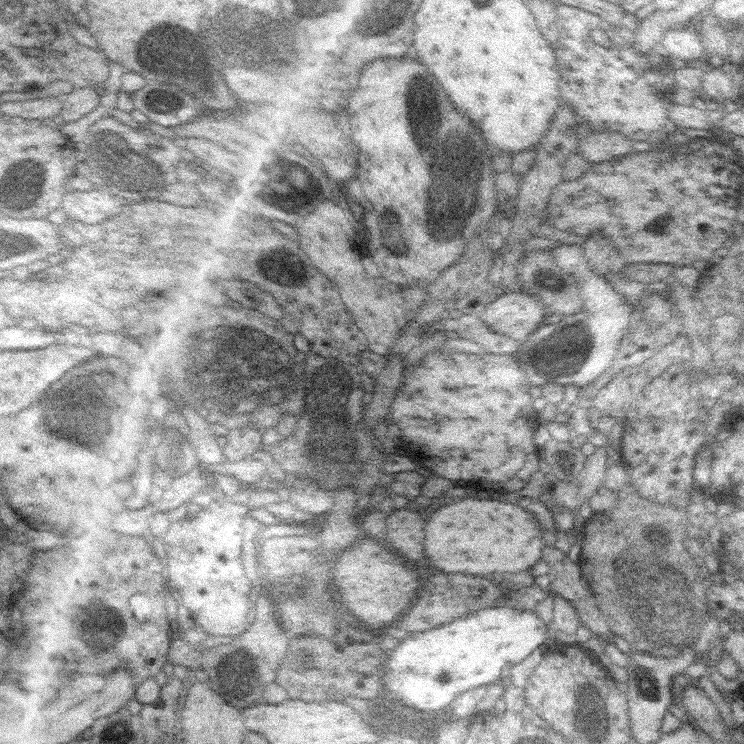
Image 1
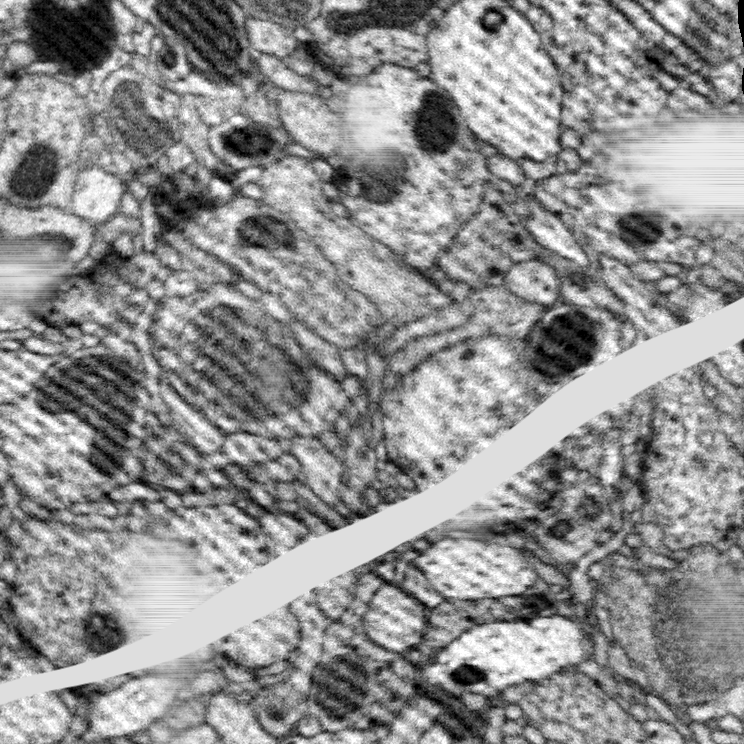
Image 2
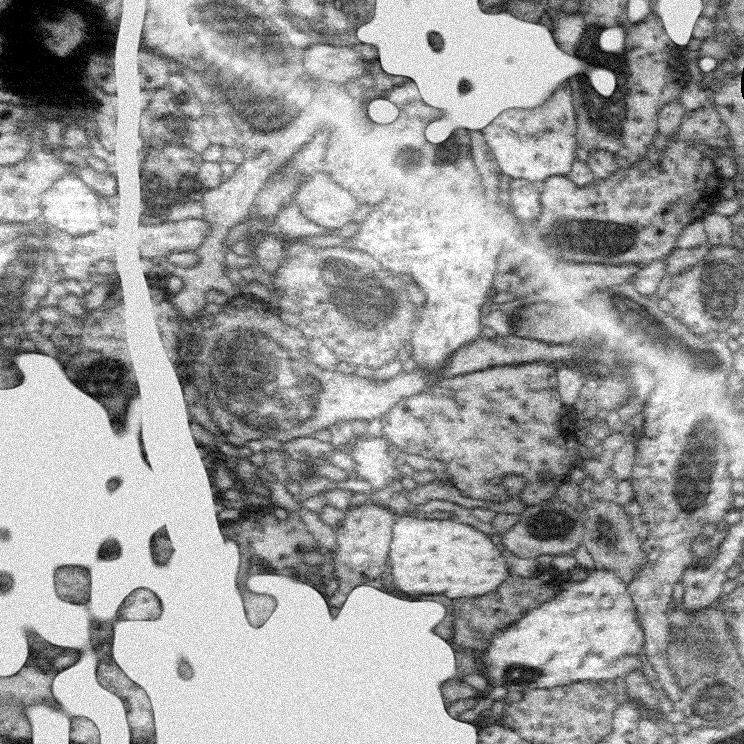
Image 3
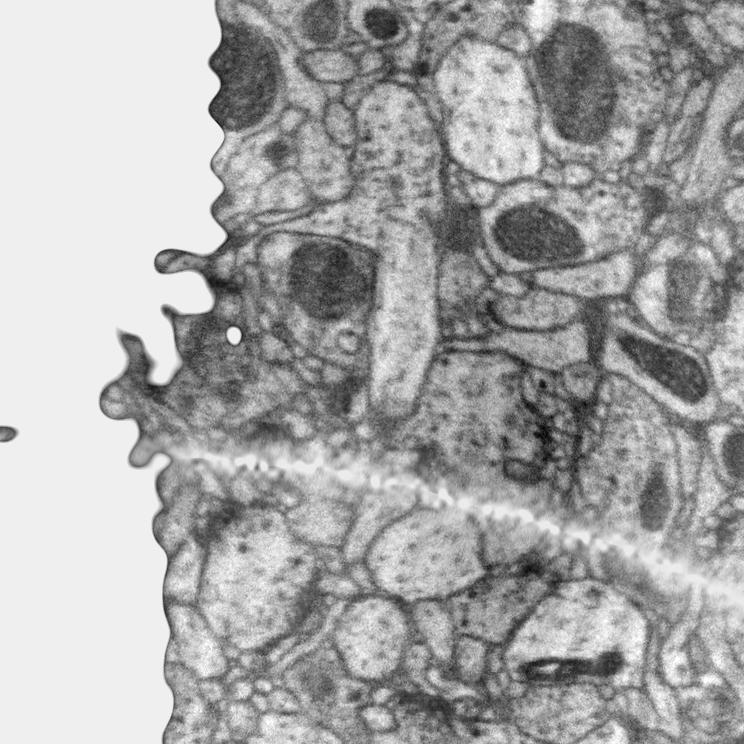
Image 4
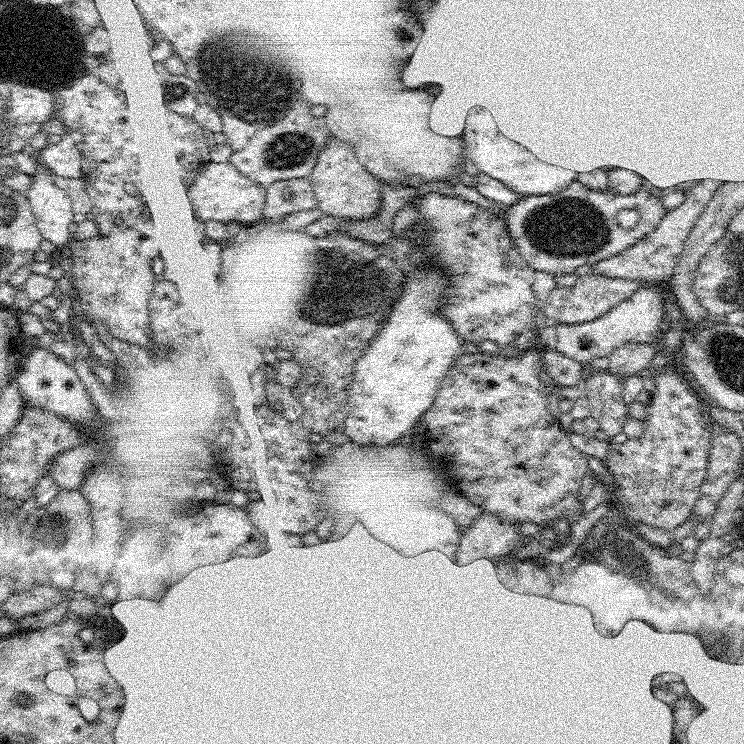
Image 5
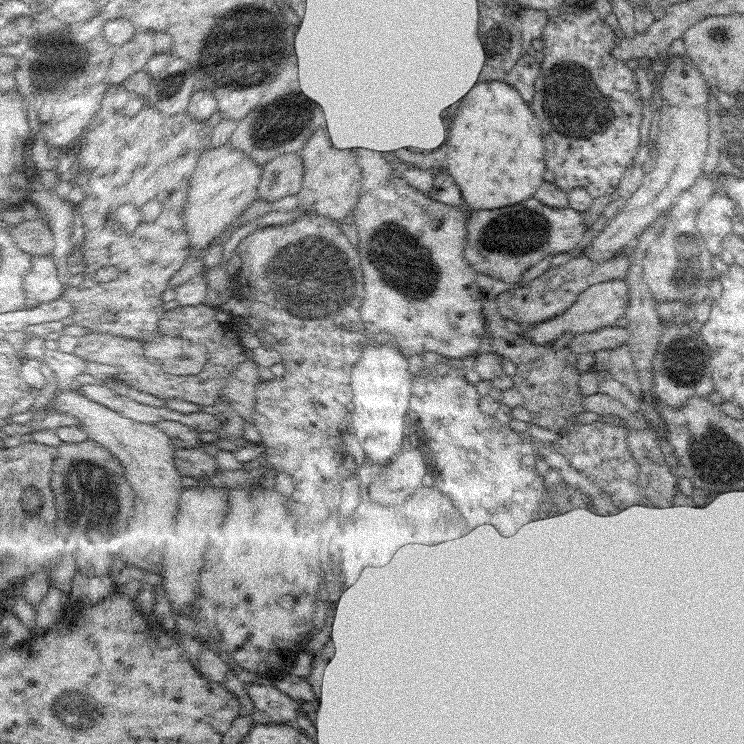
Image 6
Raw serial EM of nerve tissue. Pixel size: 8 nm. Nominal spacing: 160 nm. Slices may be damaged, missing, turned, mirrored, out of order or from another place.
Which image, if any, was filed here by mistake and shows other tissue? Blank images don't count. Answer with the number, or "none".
none

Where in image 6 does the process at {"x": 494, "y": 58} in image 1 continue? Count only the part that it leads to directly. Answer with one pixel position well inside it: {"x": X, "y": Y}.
{"x": 495, "y": 144}

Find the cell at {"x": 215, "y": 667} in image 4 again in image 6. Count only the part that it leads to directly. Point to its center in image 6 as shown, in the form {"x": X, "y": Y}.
{"x": 139, "y": 444}

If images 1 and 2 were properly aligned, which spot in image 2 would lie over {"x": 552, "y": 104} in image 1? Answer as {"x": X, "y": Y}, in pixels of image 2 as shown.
{"x": 556, "y": 104}

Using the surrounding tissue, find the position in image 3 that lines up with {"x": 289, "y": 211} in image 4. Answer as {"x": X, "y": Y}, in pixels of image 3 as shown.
{"x": 324, "y": 227}

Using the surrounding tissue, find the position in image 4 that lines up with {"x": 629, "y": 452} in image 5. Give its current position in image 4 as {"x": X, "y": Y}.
{"x": 597, "y": 461}

